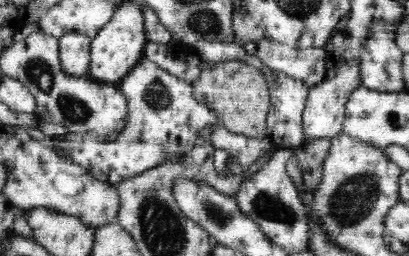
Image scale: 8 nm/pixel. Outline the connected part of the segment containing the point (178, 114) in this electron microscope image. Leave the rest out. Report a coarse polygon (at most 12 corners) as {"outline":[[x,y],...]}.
{"outline":[[146,57],[118,83],[112,142],[64,131],[55,151],[110,185],[223,127],[192,85]]}

